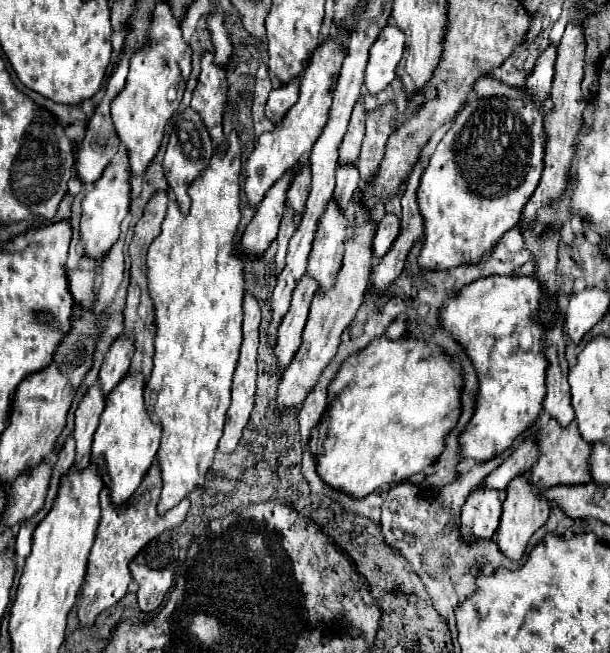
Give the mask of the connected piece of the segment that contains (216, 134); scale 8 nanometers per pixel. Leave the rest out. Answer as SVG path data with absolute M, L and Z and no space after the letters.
M205 52L201 56L201 74L193 90L191 108L201 114L217 146L221 146L221 142L225 140L223 134L225 102L227 102L227 70L223 66L217 66L213 52Z

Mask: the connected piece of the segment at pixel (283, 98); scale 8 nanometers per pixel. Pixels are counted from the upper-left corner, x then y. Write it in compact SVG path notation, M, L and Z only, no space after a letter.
M299 80L289 82L289 84L285 84L285 86L281 86L269 94L265 114L273 124L277 124L277 120L297 102L297 98L299 98L299 84L297 82Z

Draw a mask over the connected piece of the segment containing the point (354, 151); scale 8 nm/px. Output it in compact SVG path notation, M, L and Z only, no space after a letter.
M359 100L353 108L353 116L351 116L347 134L345 134L341 148L339 148L339 166L355 164L355 160L359 158L363 136L365 136L365 110L363 110L361 100Z

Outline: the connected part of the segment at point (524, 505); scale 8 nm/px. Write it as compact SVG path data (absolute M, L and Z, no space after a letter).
M529 472L513 478L513 482L509 482L509 486L507 486L507 500L503 504L501 524L497 530L497 544L499 544L501 552L511 560L519 560L523 556L533 532L547 522L549 512L551 512L551 506L549 506L549 502L545 502L545 498L541 498L541 494L537 494L537 486L529 486Z

